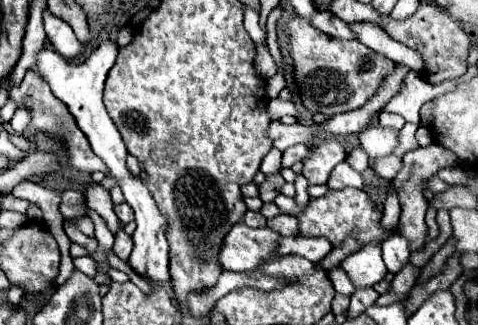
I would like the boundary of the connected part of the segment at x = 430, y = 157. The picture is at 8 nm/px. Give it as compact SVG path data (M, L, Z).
M431 143L429 147L419 147L415 151L409 151L403 155L403 169L397 173L397 177L391 181L397 197L399 197L399 203L401 203L401 219L399 219L399 231L401 235L405 235L407 239L411 239L411 247L413 251L421 249L423 243L425 243L425 237L427 237L427 223L425 223L425 213L427 213L427 199L423 199L423 183L435 175L441 167L455 167L457 165L457 157L455 153L447 151L445 147L437 145L437 143Z

